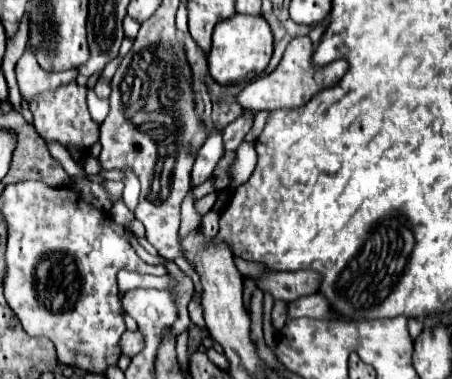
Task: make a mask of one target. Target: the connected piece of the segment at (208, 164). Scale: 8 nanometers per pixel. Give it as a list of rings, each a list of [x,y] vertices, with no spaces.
[[[216,131],[206,139],[206,143],[202,145],[202,149],[196,157],[196,163],[194,163],[194,169],[192,169],[194,185],[200,185],[202,181],[206,181],[212,175],[212,171],[214,171],[214,167],[220,161],[222,155],[224,155],[222,131]]]

